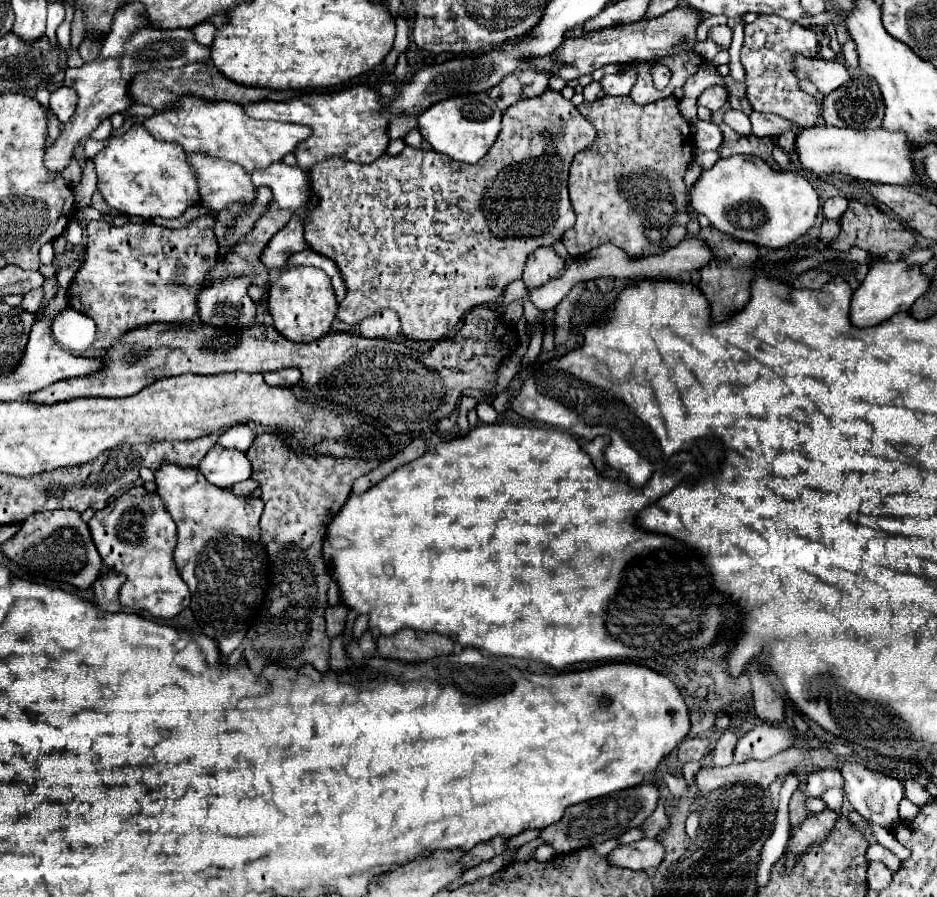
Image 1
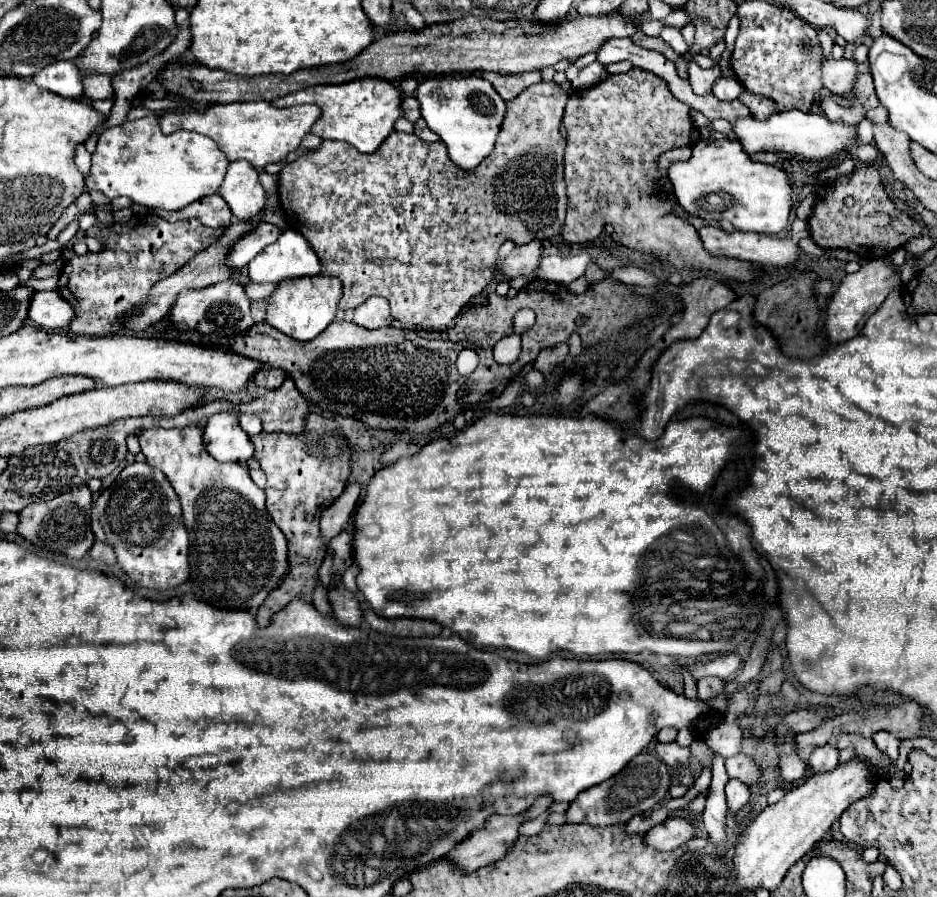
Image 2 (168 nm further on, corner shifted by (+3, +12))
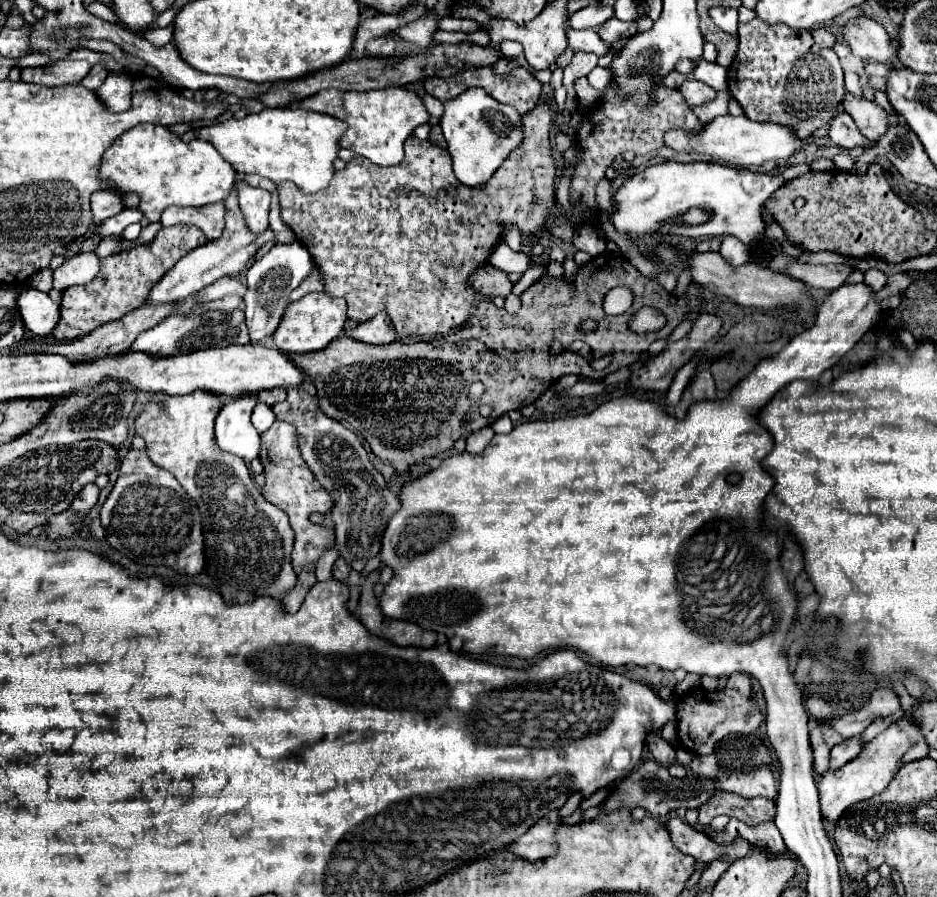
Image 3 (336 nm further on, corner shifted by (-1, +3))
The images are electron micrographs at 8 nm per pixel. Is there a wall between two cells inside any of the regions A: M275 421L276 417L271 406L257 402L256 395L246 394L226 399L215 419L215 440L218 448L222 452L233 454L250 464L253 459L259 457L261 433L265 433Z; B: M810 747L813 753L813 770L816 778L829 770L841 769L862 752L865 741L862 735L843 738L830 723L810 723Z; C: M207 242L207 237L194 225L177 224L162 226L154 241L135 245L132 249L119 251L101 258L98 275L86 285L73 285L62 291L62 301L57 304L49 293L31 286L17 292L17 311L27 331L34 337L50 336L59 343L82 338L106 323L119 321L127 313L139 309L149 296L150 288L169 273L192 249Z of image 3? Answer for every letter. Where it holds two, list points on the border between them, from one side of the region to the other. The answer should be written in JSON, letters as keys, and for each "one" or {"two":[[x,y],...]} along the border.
{"A":{"two":[[257,402],[253,406],[250,422],[260,434]]},"B":{"two":[[843,739],[830,750],[829,769]]},"C":{"two":[[59,304],[59,319],[50,333],[51,336]]}}

